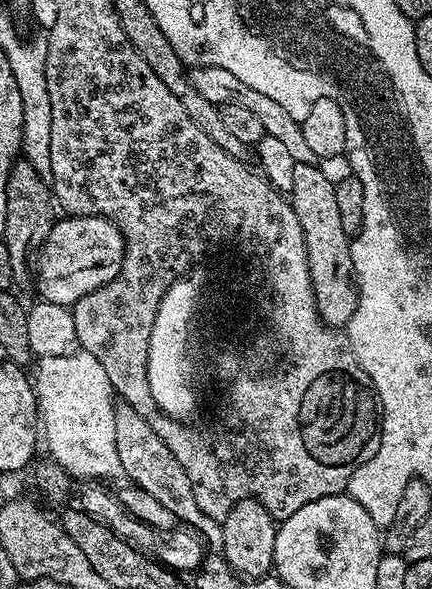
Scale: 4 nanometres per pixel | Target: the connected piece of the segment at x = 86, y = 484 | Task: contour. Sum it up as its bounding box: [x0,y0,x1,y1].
[66,479,205,573]

